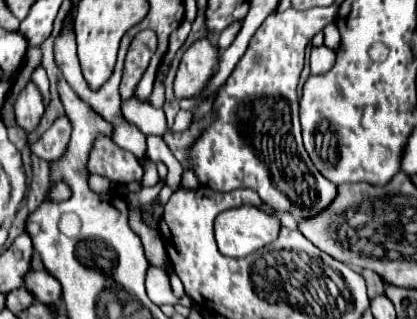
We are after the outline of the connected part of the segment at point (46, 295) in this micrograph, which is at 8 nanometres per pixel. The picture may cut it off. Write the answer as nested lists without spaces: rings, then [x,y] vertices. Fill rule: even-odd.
[[[30,271],[26,279],[28,291],[42,303],[58,303],[62,299],[62,285],[48,271]]]

